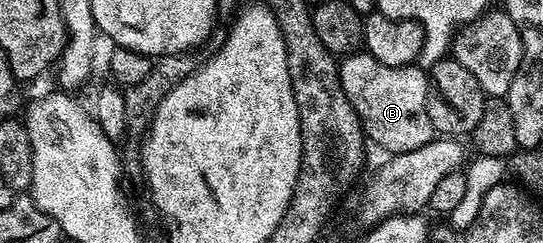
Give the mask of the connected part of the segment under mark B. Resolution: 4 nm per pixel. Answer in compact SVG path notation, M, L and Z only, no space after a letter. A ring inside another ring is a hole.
M355 52L338 62L338 75L344 96L348 96L362 122L363 135L383 146L387 155L412 152L434 141L436 133L428 118L428 96L432 89L427 71L421 65L389 66L380 64L371 54Z

